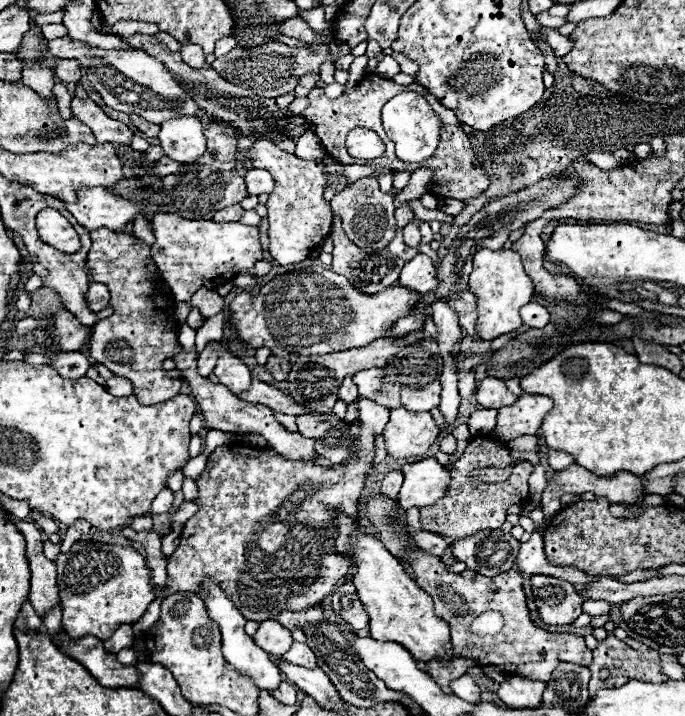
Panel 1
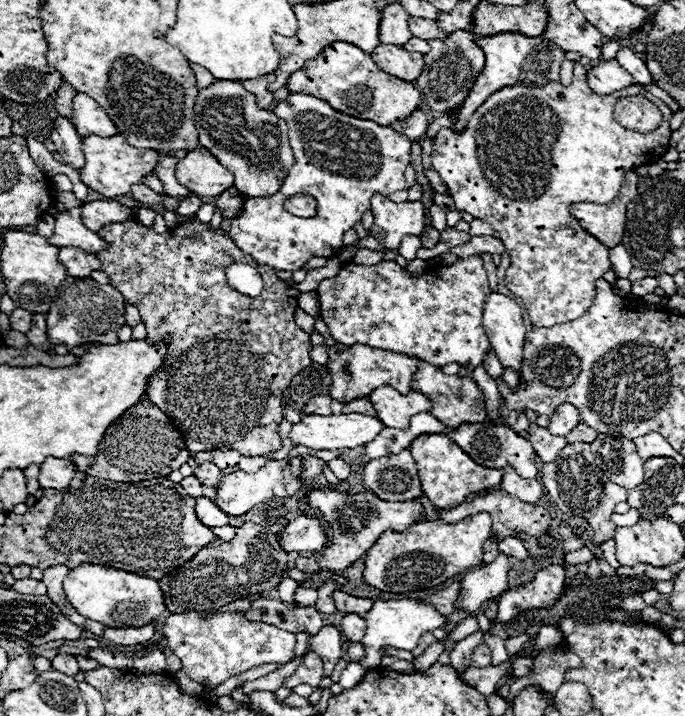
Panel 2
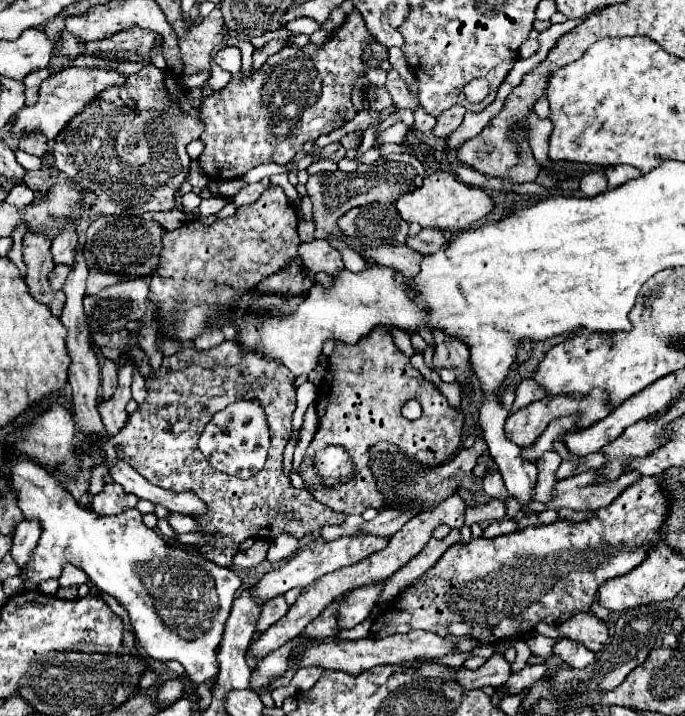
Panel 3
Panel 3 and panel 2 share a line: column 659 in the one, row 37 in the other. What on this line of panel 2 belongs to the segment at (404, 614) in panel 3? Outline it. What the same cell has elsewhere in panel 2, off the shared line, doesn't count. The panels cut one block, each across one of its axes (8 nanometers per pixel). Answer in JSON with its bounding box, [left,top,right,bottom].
[456,32,566,132]

